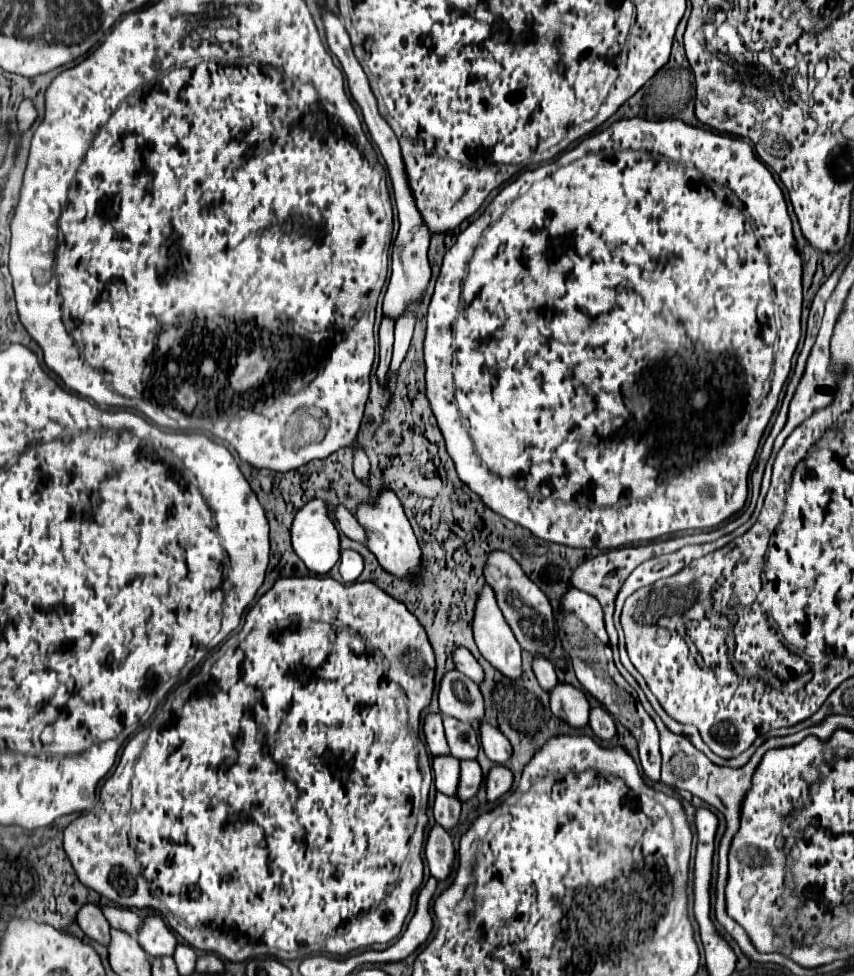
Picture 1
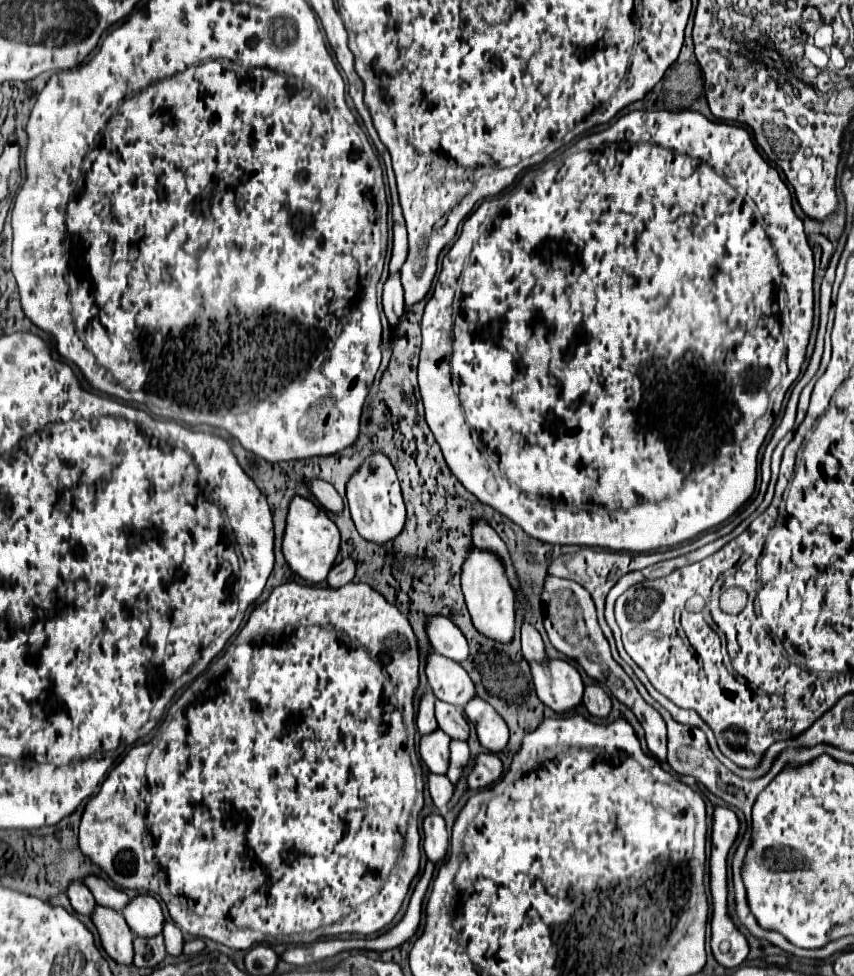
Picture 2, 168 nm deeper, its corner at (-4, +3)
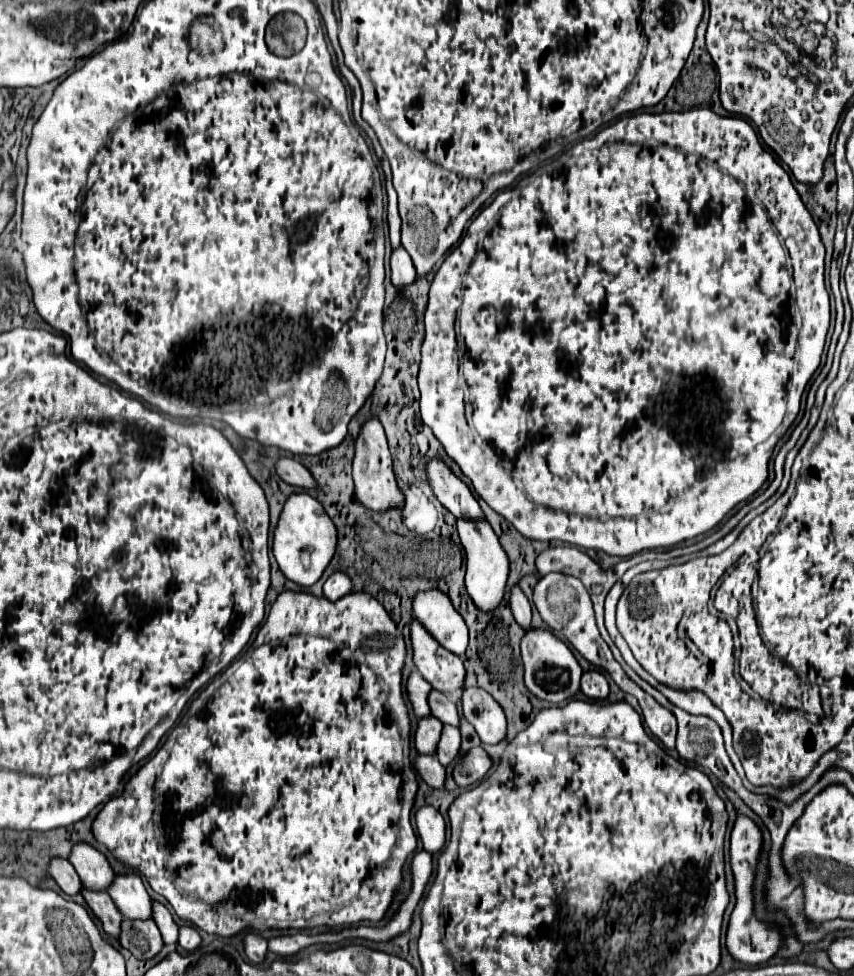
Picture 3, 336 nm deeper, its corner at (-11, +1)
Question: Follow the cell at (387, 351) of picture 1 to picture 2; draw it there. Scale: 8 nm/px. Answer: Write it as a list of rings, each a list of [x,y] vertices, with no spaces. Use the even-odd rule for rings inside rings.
[[[388,276],[386,284],[384,284],[384,294],[382,294],[382,308],[384,308],[384,314],[386,314],[392,330],[402,322],[402,314],[404,314],[404,296],[402,294],[404,292],[402,292],[402,284],[400,284],[400,276]]]

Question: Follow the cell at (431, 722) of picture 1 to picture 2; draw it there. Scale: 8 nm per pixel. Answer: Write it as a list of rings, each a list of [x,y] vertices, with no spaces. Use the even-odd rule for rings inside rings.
[[[428,692],[422,696],[420,700],[420,708],[418,708],[418,716],[416,716],[416,726],[420,730],[422,736],[432,734],[434,730],[438,730],[438,722],[436,722],[436,714],[434,714],[434,694]]]

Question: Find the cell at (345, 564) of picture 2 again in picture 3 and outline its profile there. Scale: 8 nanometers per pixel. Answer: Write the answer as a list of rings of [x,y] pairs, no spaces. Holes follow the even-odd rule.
[[[335,572],[323,584],[323,596],[329,600],[339,600],[351,592],[351,578],[343,572]]]

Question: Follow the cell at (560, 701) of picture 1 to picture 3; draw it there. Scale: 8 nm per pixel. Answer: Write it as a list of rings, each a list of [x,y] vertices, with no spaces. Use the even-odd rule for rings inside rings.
[[[529,628],[521,638],[521,658],[523,658],[525,686],[537,698],[547,700],[551,704],[561,704],[579,690],[579,680],[583,670],[575,660],[571,648],[563,640],[559,640],[551,630]]]

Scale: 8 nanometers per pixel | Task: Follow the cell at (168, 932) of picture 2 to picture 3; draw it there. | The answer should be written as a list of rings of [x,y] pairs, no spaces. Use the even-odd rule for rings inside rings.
[[[153,900],[153,920],[163,936],[163,942],[165,944],[175,944],[177,942],[177,930],[179,926],[173,922],[173,916],[171,912],[157,900]]]

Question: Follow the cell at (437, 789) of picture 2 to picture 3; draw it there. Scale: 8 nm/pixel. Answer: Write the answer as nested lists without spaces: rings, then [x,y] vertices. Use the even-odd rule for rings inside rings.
[[[419,754],[413,762],[419,776],[433,788],[443,788],[445,784],[445,768],[437,762],[437,756],[431,754]]]

